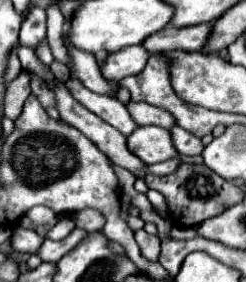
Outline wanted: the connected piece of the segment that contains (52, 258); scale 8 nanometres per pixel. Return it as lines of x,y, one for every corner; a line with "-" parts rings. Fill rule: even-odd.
74,229
66,239
62,241
50,241
46,239
42,243
42,249
38,249
38,257
42,261
48,261
48,263
56,263
60,257
64,257
68,251
72,251
82,239
86,237
86,231
84,229

